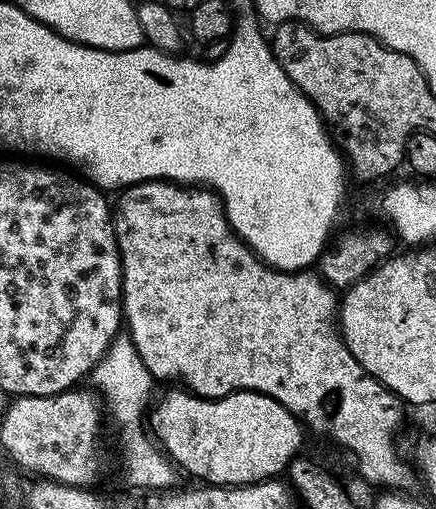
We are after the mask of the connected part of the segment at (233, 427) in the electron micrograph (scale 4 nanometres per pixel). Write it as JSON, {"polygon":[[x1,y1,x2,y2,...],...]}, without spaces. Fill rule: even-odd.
{"polygon":[[178,386,156,404,157,401,148,413,147,424,151,432,153,427,152,435,159,441,160,447,174,465,182,464,191,475,202,476,205,479,202,481,213,486,240,486,272,479,284,473,289,461,302,451,301,421,290,414,279,401,264,396,262,392,242,390,223,396,221,400,206,400,205,397,195,396,184,387]]}

